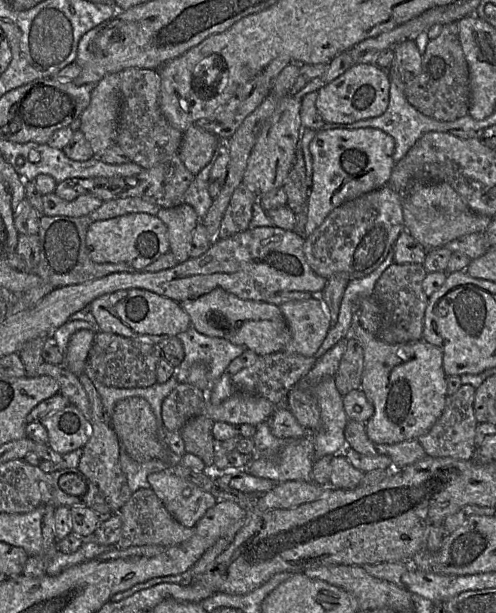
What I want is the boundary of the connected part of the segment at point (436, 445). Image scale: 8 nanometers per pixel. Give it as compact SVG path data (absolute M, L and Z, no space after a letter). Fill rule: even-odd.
M469 384L462 385L454 394L447 395L442 414L431 429L417 440L427 455L432 457L451 457L458 460L470 460L476 451L476 428L478 422L474 415L476 389Z

